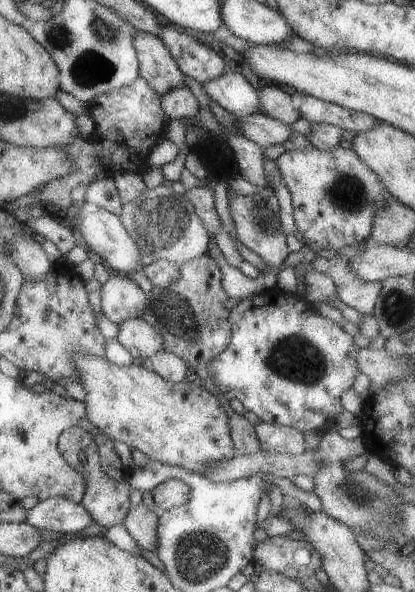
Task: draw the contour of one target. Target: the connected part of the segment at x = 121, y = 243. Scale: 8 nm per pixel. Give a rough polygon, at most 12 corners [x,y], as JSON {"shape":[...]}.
{"shape":[[84,201],[74,228],[110,272],[136,271],[143,252],[120,219]]}

